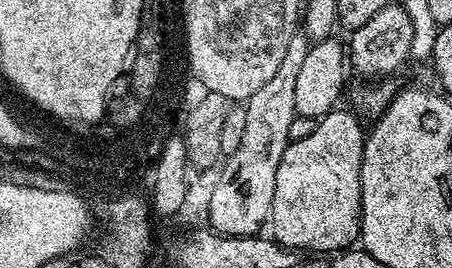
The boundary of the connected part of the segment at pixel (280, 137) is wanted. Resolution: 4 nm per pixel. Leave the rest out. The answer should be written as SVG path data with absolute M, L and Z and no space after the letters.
M298 34L287 42L287 54L279 70L264 86L259 86L243 106L247 110L247 127L243 142L235 154L224 157L221 173L209 192L209 224L214 233L222 236L255 236L266 227L273 211L275 198L275 173L279 171L279 158L289 145L291 122L297 117L295 110L295 78L307 58L310 41Z

